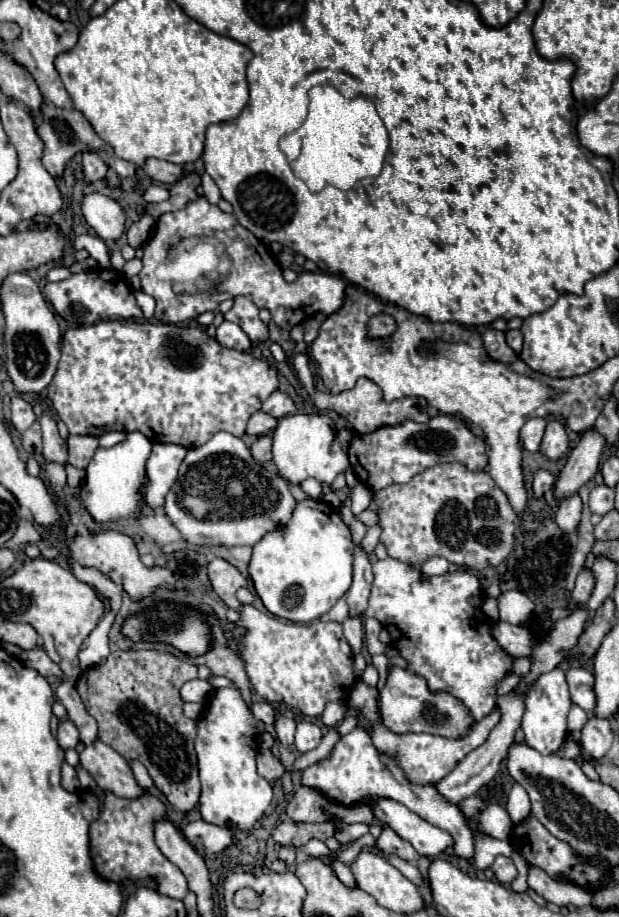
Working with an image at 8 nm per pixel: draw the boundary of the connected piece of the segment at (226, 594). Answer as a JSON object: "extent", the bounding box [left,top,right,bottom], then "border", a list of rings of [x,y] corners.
{"extent":[208,558,246,624],"border":[[[214,558],[208,564],[208,578],[212,582],[214,592],[228,604],[228,622],[236,624],[238,622],[238,614],[240,614],[240,602],[236,600],[236,590],[246,586],[246,578],[238,572],[238,568],[234,568],[230,562],[226,562],[224,558]]]}

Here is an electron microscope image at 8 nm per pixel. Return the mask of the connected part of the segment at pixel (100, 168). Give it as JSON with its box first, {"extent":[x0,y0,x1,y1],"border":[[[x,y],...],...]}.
{"extent":[82,154,108,184],"border":[[[84,154],[82,156],[82,174],[84,174],[82,182],[84,184],[94,184],[98,180],[104,180],[106,170],[108,168],[104,166],[104,162],[98,154]]]}

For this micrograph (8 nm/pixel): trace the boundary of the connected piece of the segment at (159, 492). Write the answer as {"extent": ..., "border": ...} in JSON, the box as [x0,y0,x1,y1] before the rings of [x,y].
{"extent":[144,444,186,508],"border":[[[154,444],[154,450],[152,450],[148,466],[146,466],[148,482],[144,486],[146,504],[150,508],[164,506],[164,498],[178,478],[178,468],[180,468],[184,456],[186,456],[184,446]]]}

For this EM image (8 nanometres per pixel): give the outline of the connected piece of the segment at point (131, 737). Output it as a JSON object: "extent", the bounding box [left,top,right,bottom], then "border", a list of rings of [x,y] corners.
{"extent":[78,650,200,812],"border":[[[114,650],[110,652],[108,660],[104,664],[84,670],[78,678],[78,692],[82,696],[82,702],[86,704],[86,710],[90,716],[96,718],[100,730],[98,736],[104,744],[112,746],[118,754],[122,754],[128,762],[140,760],[150,778],[154,780],[154,786],[168,798],[168,802],[178,812],[188,812],[194,806],[198,806],[200,798],[200,780],[198,780],[198,766],[196,766],[196,752],[194,752],[194,740],[196,740],[196,722],[188,720],[182,712],[182,698],[180,688],[184,682],[196,678],[196,666],[188,664],[186,660],[158,650]]]}

